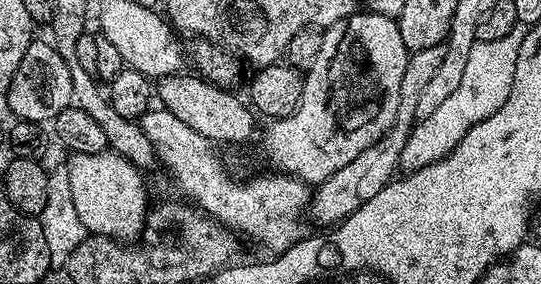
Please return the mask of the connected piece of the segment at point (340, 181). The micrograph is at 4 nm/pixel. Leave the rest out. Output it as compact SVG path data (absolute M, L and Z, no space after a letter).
M432 45L432 49L420 49L411 54L404 69L404 78L400 80L400 105L396 105L396 119L392 121L392 125L387 131L383 131L372 146L364 149L360 157L348 161L344 169L336 169L332 177L313 188L308 213L316 222L330 223L329 225L341 223L349 215L356 213L356 209L360 209L364 201L372 201L372 197L376 197L376 193L380 193L380 189L384 189L395 178L400 167L400 153L404 153L404 141L408 141L410 131L419 118L416 105L420 102L420 93L424 93L424 85L428 85L428 80L436 74L436 69L440 69L440 61L444 61L443 45Z

